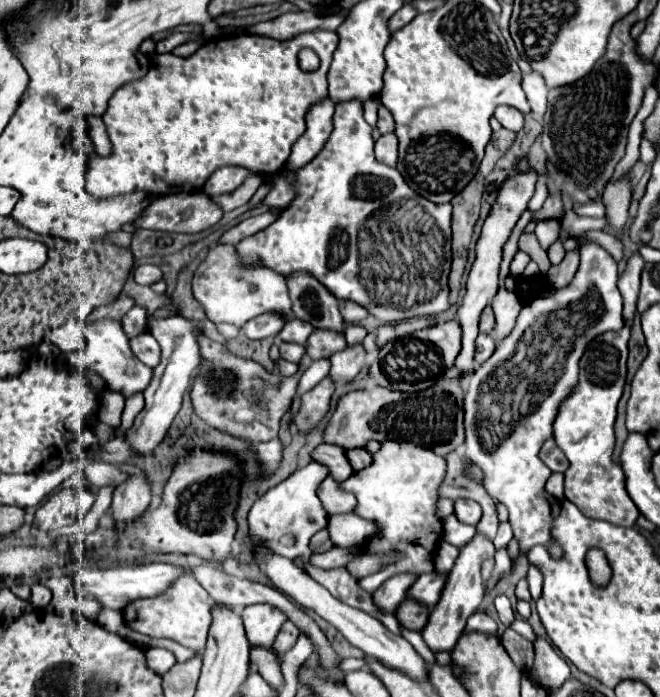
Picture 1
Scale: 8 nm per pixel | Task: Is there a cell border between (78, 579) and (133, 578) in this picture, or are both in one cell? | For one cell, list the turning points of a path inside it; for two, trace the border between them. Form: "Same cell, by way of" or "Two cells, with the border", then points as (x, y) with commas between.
Same cell, by way of (100, 581)

